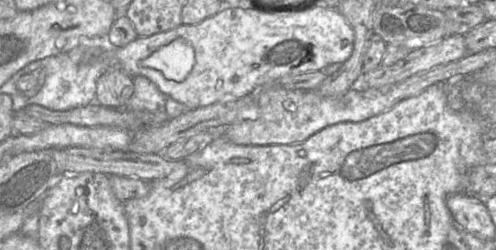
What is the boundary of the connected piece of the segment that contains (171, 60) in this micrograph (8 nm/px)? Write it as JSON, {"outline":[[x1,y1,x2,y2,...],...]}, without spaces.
{"outline":[[179,38,152,53,141,64,160,70,167,80,181,81,195,65,194,50,186,40]]}

